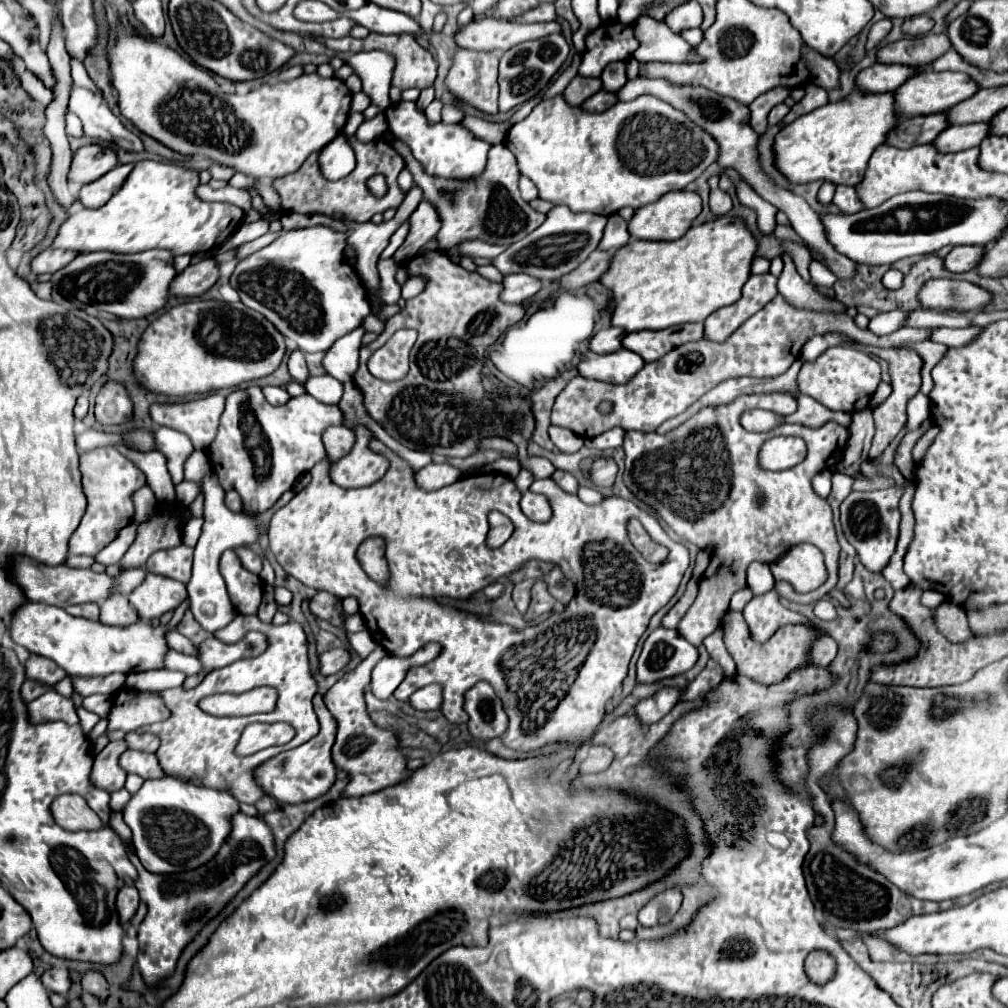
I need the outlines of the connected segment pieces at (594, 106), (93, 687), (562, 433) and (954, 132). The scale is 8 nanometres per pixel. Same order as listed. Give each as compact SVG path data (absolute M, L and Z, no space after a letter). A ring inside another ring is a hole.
M601 89L601 91L595 93L593 97L589 97L589 99L581 105L581 109L587 111L587 113L601 113L601 111L609 109L609 107L615 105L615 103L617 103L615 93L605 93L605 91Z
M113 673L109 677L91 677L85 681L73 681L73 687L81 695L93 695L93 693L113 693L125 683L125 677L121 673Z
M551 425L549 427L549 437L557 445L557 449L563 451L563 453L577 453L583 447L583 439L579 435L575 435L573 431L563 429L563 427Z
M971 123L971 125L953 125L947 127L935 141L935 149L939 153L955 153L969 147L977 147L981 139L987 137L987 123Z

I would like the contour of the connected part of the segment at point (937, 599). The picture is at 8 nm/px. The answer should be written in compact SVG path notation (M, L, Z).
M932 589L924 591L921 597L921 603L933 609L937 608L943 601L945 601L945 596Z

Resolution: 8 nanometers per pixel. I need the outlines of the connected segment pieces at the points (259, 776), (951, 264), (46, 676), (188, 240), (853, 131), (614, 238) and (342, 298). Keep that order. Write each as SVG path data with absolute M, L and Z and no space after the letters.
M317 693L312 702L315 705L315 713L319 715L319 721L321 721L319 735L295 749L283 751L283 753L267 759L265 763L261 763L253 769L255 785L263 791L263 795L275 799L281 805L297 805L303 801L317 799L317 797L325 795L331 789L331 785L335 783L335 765L331 761L331 745L335 741L337 723L333 721L331 713L325 709L321 693Z
M961 245L961 247L953 247L953 251L945 257L945 269L951 273L965 273L971 271L979 265L979 259L983 255L983 247L981 245Z
M29 655L27 663L25 663L25 669L27 669L27 677L29 679L37 679L41 683L47 683L47 685L55 685L59 679L65 677L65 673L61 673L61 669L57 669L57 665L53 665L53 661L41 657L41 655Z
M139 161L127 175L121 189L99 209L81 209L73 213L57 231L51 249L69 251L113 251L139 253L147 249L167 249L177 255L213 251L235 231L241 221L241 209L231 203L203 203L195 197L197 171L173 163Z
M853 91L847 99L827 103L785 125L773 143L775 167L791 183L813 183L821 179L833 185L855 185L865 175L873 147L885 141L887 131L895 123L893 93L861 95Z
M617 213L609 217L609 223L605 227L603 239L599 243L601 251L613 251L629 243L629 233L627 233L627 221L623 221Z
M313 225L293 231L281 231L281 235L261 251L249 255L241 263L237 263L231 285L239 293L241 301L269 319L275 329L297 343L297 347L305 353L327 351L339 337L351 333L361 325L361 321L371 313L369 297L363 285L357 279L357 273L351 265L345 263L343 249L345 249L345 233L335 231L327 225Z

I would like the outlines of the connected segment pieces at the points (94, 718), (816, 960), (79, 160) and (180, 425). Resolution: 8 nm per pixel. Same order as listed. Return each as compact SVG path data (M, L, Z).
M79 707L79 723L81 723L81 729L83 729L83 733L85 735L89 735L91 733L91 729L99 723L100 717L95 714L91 713L91 711L85 711L83 707Z
M813 951L813 953L809 953L809 957L805 961L805 971L807 971L809 979L813 979L815 983L825 983L833 977L835 963L825 951Z
M87 145L73 153L67 179L79 185L85 185L99 179L101 175L111 171L115 165L117 165L115 151L103 149L99 145Z
M219 393L173 405L151 405L151 419L159 427L169 427L187 435L195 449L203 449L203 443L215 439L219 417L225 409L225 397Z

